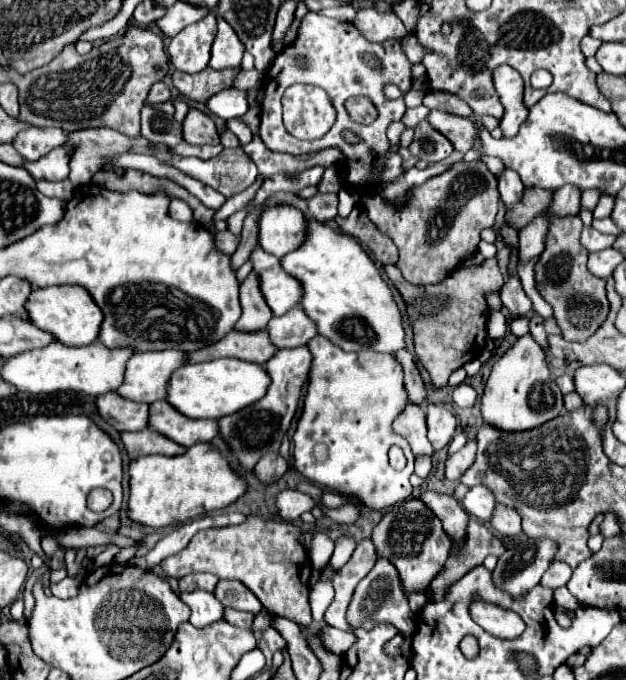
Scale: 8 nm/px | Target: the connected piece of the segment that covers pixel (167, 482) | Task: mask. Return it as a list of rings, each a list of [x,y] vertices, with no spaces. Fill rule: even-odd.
[[[198,443],[182,455],[152,454],[138,457],[130,463],[130,497],[126,515],[130,521],[144,527],[168,527],[184,523],[198,515],[224,509],[244,495],[246,483],[236,477],[228,461],[210,443]]]

